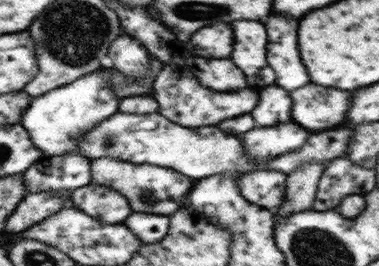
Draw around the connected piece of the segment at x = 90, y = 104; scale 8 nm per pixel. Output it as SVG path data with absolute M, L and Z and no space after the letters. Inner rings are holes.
M95 70L66 86L55 88L43 96L34 97L28 105L28 110L22 115L21 124L44 157L76 154L79 148L77 138L119 111L119 101L112 93L107 74L102 76L100 70Z

